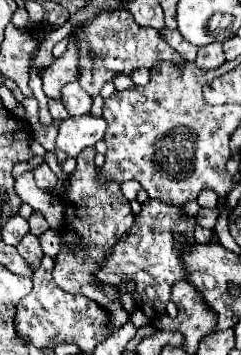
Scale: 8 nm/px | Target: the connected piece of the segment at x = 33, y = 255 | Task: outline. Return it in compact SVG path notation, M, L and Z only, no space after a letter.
M26 234L24 238L22 238L22 242L18 244L18 252L20 252L20 256L30 264L30 270L34 272L34 270L38 270L38 266L40 266L40 260L42 260L42 250L40 250L40 240L36 238L36 236L32 236L32 234Z

